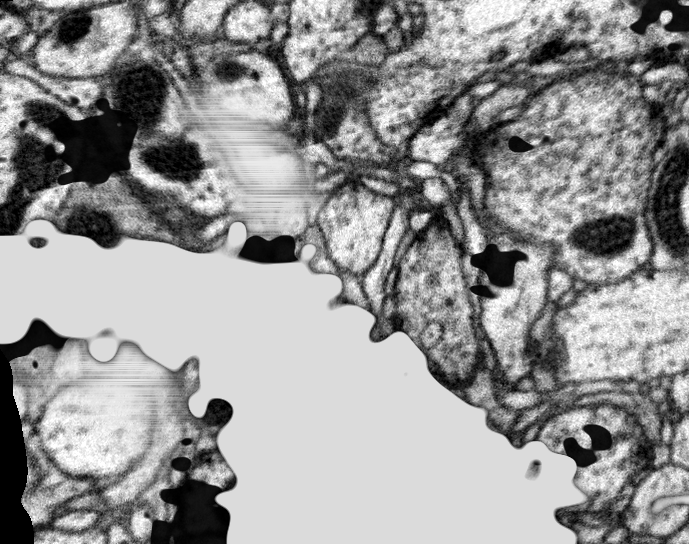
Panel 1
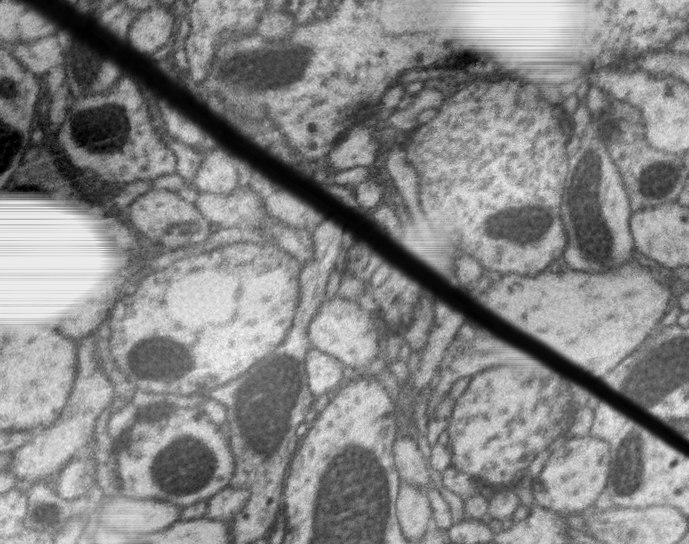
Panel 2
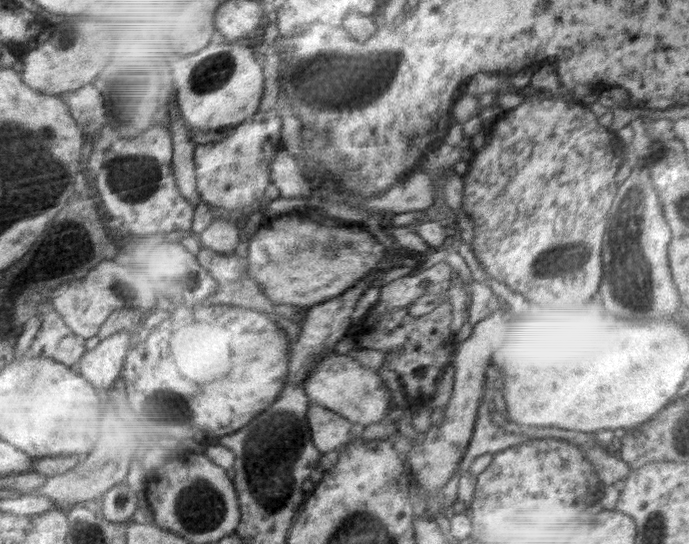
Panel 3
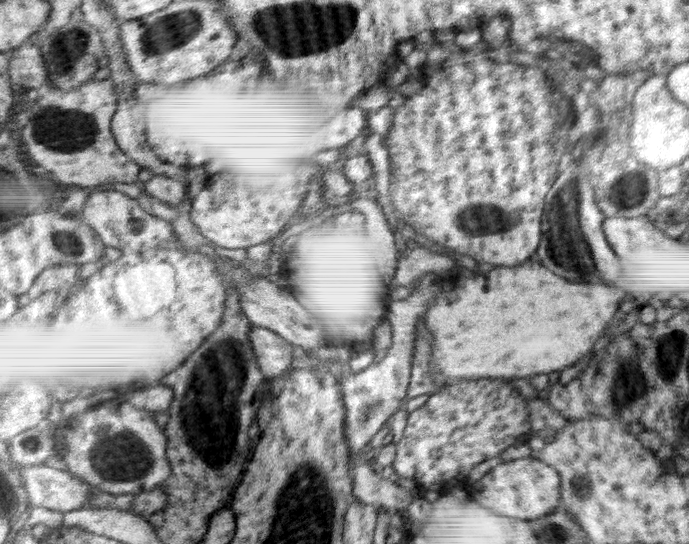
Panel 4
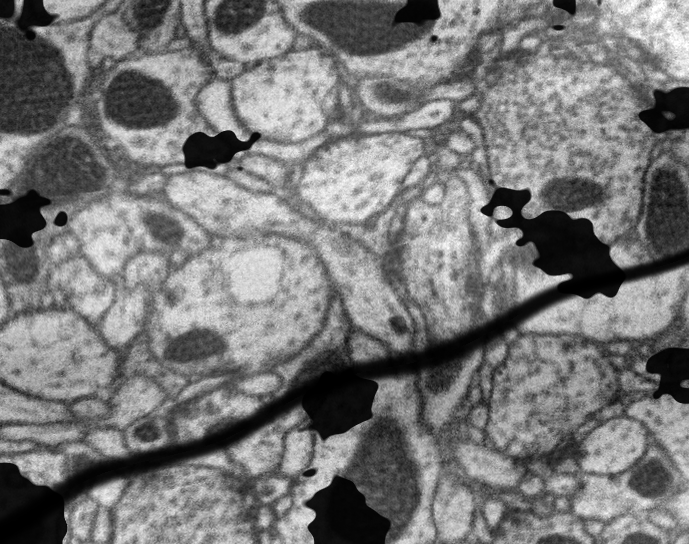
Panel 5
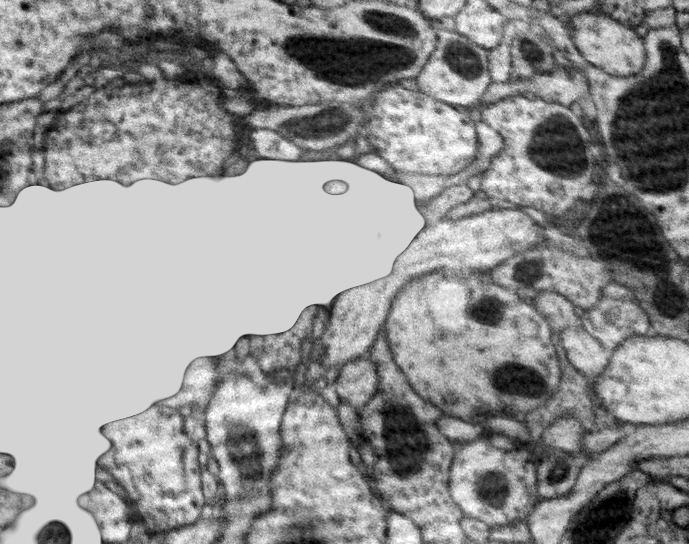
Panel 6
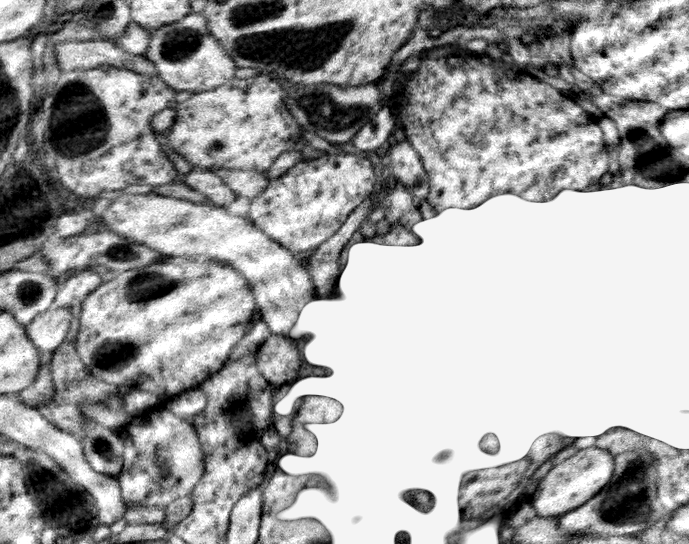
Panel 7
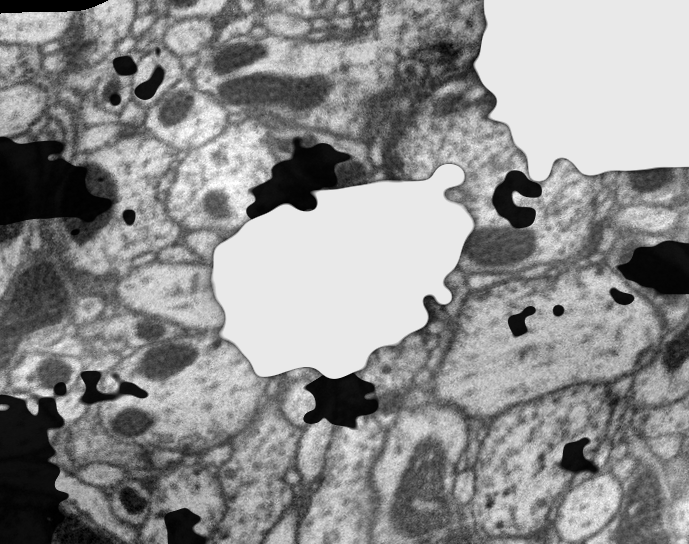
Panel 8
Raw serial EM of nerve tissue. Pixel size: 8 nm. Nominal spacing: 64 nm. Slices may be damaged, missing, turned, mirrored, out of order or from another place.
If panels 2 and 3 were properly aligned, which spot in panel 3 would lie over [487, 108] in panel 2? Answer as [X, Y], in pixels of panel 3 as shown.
[544, 130]

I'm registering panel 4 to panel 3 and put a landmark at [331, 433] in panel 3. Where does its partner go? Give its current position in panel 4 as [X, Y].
[279, 358]

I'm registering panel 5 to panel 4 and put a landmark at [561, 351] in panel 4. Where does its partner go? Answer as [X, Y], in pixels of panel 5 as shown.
[640, 319]

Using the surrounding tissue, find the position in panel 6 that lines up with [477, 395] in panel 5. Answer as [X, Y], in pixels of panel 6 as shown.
[211, 467]

